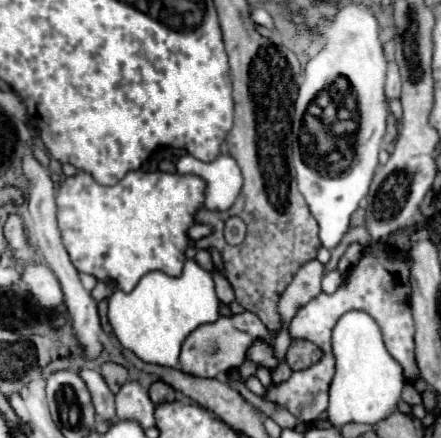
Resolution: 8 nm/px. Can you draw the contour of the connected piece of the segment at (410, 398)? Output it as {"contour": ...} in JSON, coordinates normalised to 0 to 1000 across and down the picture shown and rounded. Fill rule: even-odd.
{"contour":[[[921,877],[916,890],[912,890],[912,913],[925,918],[925,922],[957,922],[957,904],[952,895],[934,881],[934,877]]]}

